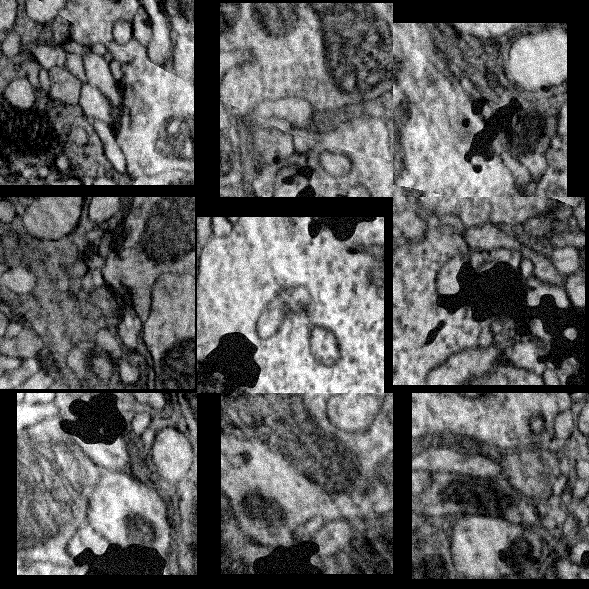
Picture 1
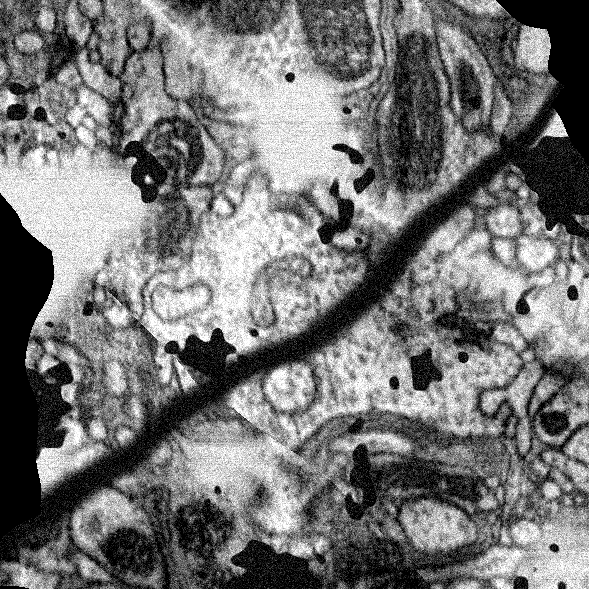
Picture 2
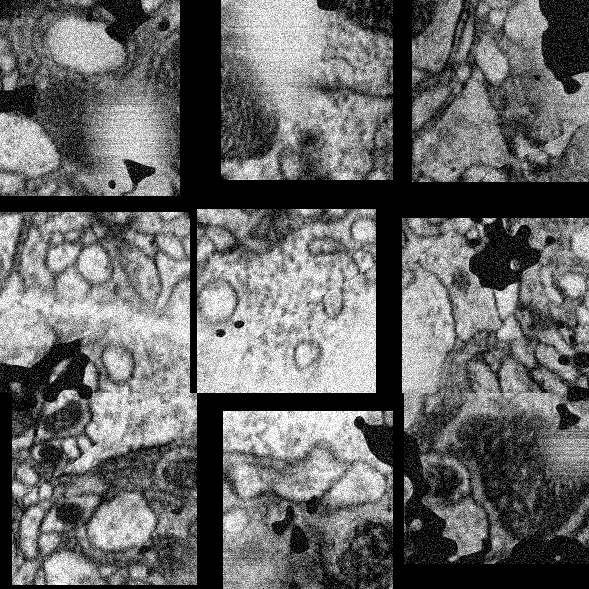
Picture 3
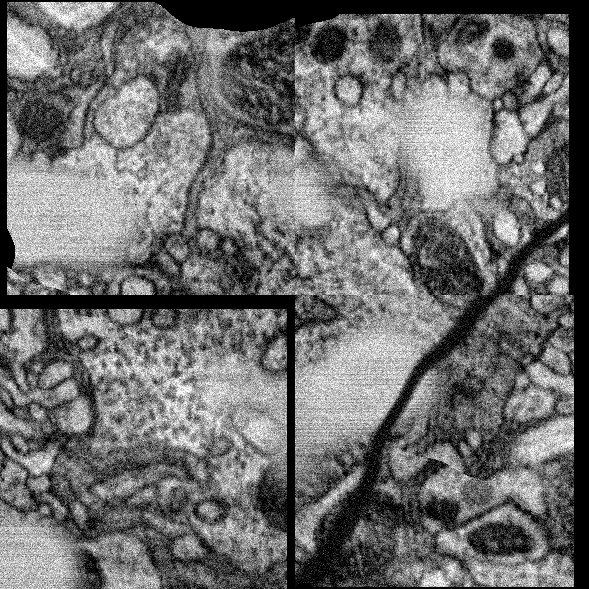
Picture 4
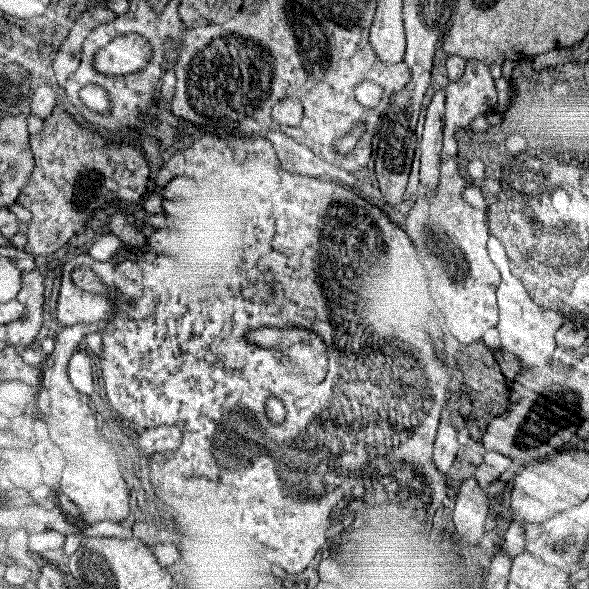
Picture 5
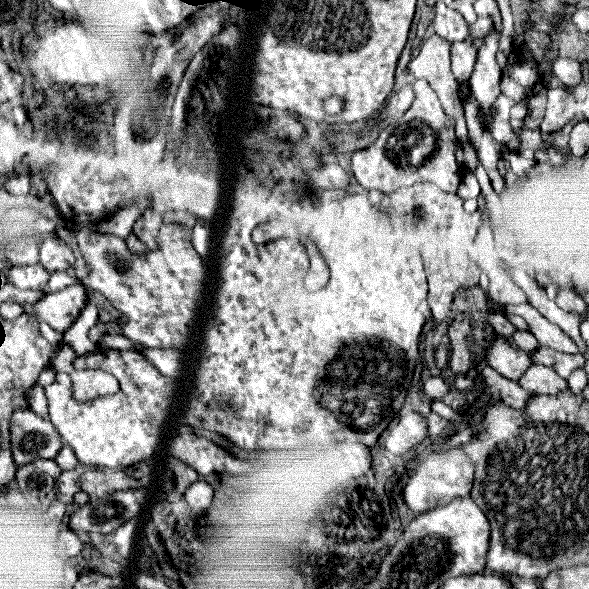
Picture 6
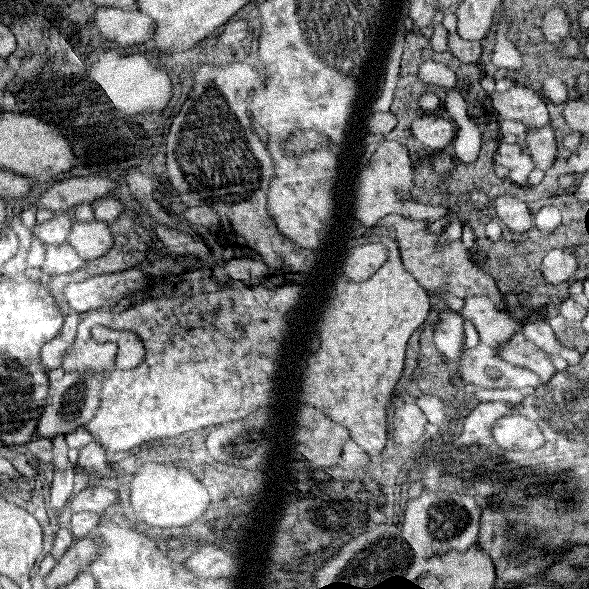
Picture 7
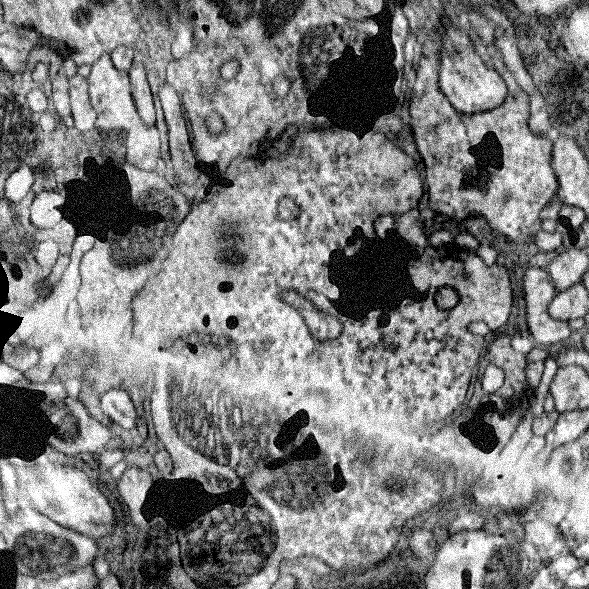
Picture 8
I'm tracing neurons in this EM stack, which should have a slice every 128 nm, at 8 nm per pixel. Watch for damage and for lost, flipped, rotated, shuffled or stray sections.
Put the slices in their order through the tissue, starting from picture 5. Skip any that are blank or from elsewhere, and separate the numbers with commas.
5, 8, 4, 1, 2, 6, 3, 7

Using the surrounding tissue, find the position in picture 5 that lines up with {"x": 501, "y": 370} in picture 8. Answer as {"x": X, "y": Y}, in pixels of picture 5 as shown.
{"x": 75, "y": 373}

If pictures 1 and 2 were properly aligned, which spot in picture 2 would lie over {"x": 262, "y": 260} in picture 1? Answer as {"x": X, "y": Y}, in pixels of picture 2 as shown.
{"x": 266, "y": 247}

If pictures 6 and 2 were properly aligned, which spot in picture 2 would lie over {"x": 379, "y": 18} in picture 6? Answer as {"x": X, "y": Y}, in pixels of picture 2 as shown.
{"x": 186, "y": 8}

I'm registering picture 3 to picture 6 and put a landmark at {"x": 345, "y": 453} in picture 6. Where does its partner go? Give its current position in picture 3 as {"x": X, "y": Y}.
{"x": 371, "y": 486}

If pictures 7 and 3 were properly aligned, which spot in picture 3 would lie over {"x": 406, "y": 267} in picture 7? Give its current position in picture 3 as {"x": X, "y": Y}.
{"x": 433, "y": 290}

